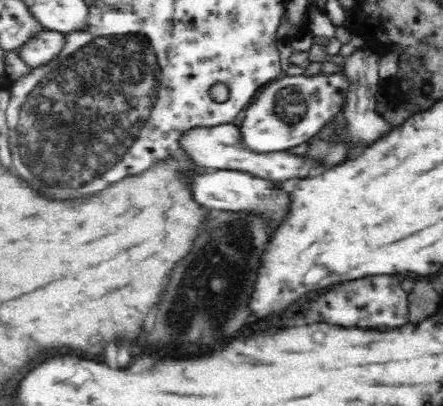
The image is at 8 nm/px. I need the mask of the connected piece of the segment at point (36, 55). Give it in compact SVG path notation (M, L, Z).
M45 30L22 45L20 55L32 69L38 69L60 55L65 45L68 45L68 34Z

